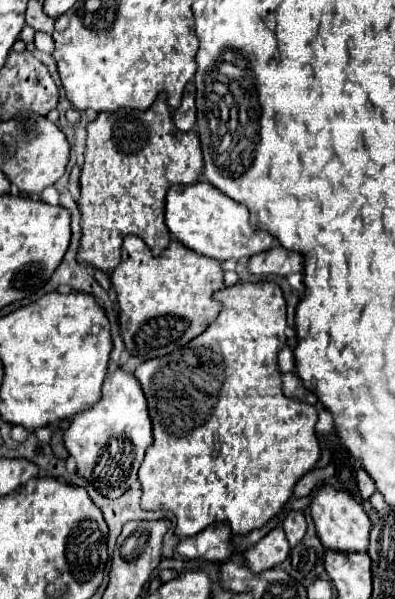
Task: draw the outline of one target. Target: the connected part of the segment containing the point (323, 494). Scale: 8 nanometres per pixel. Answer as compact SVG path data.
M332 486L322 488L316 494L316 498L312 500L310 512L312 512L314 524L316 524L318 538L322 540L322 544L328 550L336 550L336 552L368 552L368 536L370 536L372 522L368 518L368 514L364 512L364 508L348 492L336 490Z

